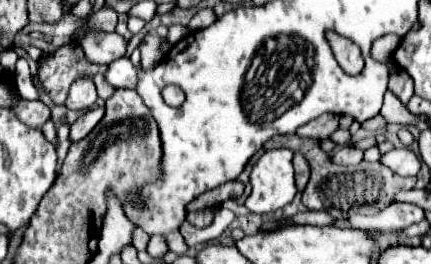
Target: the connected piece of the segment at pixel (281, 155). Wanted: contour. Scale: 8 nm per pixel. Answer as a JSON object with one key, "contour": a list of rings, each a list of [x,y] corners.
{"contour":[[[272,149],[254,163],[250,171],[252,193],[246,207],[252,213],[272,213],[284,209],[296,195],[290,149]]]}

